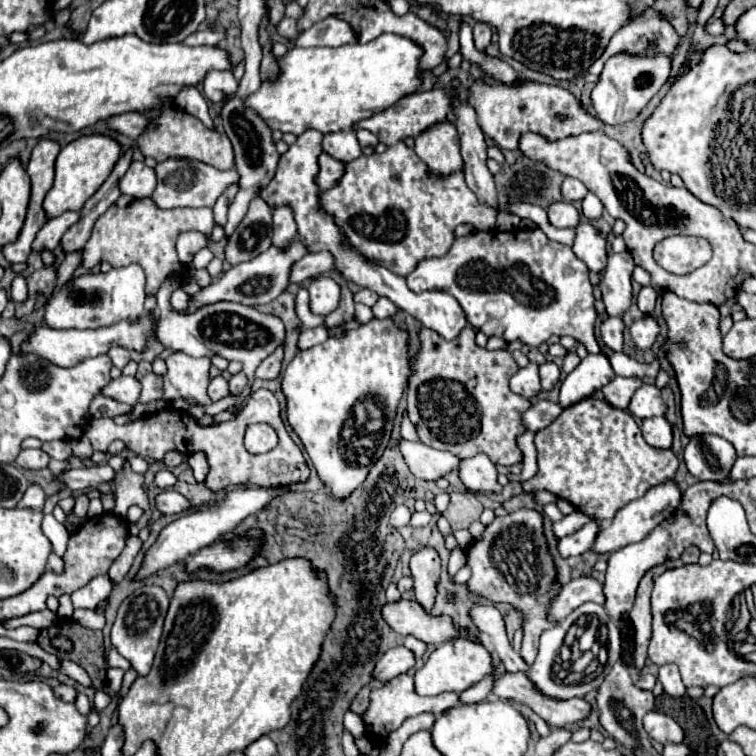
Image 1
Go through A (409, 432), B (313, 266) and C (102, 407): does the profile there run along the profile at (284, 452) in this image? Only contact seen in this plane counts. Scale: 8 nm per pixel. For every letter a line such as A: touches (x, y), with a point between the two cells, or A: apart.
A: apart
B: apart
C: touches (100, 417)

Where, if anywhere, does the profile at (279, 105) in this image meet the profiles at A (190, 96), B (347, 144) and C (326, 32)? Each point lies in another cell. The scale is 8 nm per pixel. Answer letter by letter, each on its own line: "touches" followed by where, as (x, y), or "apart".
A: apart
B: touches (338, 130)
C: touches (324, 46)

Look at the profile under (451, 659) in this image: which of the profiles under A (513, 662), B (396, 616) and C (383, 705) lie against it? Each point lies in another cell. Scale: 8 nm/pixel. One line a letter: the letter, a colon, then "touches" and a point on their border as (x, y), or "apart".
A: touches (490, 649)
B: touches (456, 637)
C: touches (430, 695)

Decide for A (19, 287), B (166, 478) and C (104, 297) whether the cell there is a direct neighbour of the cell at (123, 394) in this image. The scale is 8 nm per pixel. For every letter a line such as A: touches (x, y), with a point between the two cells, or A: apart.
A: apart
B: apart
C: apart

